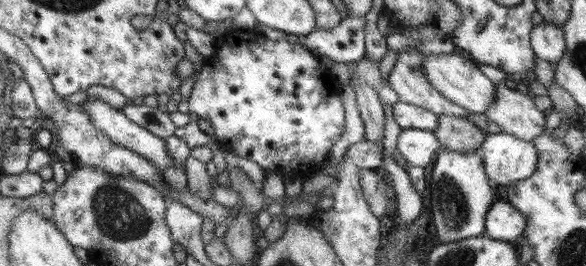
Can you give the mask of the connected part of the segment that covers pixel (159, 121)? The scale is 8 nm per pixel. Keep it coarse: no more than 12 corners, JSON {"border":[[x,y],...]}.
{"border":[[141,101],[122,112],[160,139],[173,136],[168,112]]}

